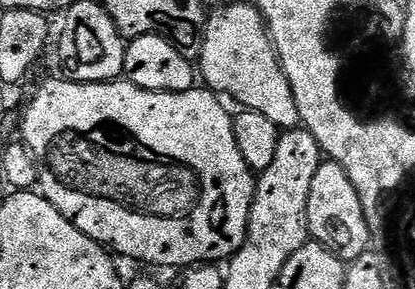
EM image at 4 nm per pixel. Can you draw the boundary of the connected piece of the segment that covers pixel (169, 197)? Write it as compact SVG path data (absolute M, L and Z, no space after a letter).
M124 79L104 81L98 85L60 80L45 81L38 87L37 94L30 99L29 106L25 109L20 140L33 154L37 168L43 174L39 181L41 196L46 197L76 229L114 254L122 253L133 261L146 261L149 265L196 267L206 263L225 263L241 250L249 226L257 182L254 170L250 169L239 151L239 143L235 143L233 117L221 106L222 98L218 94L205 87L194 87L182 93L151 93L145 89L136 89L130 81Z

